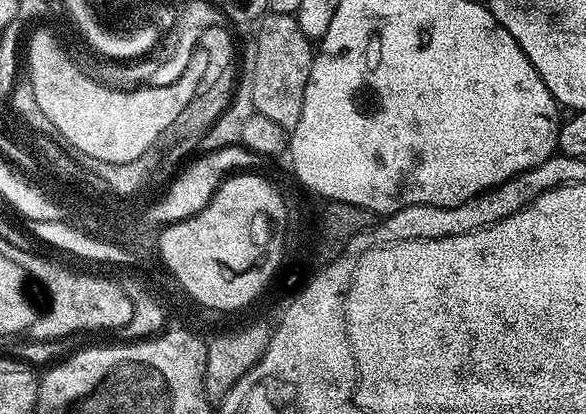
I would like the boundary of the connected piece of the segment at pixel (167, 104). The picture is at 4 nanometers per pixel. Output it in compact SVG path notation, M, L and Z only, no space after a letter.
M36 30L28 42L26 67L31 95L38 100L38 105L42 107L46 118L58 128L58 132L74 148L80 149L87 156L92 156L94 160L108 161L110 164L124 164L128 160L147 155L166 128L183 114L184 109L197 101L198 94L196 93L201 92L203 87L206 52L199 48L194 49L182 76L172 84L166 84L165 87L141 85L139 88L112 90L94 79L88 79L76 66L70 54L60 47L59 40L50 31Z

